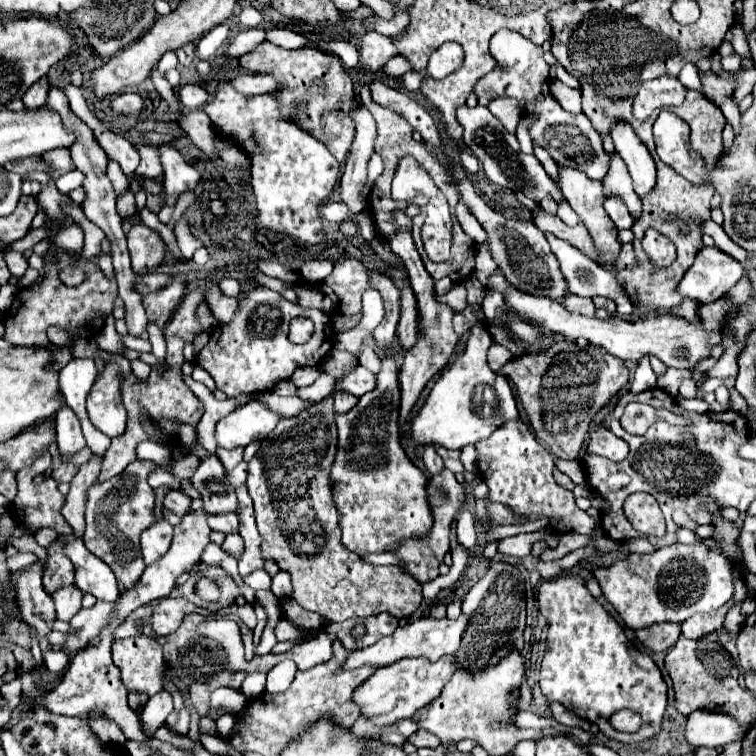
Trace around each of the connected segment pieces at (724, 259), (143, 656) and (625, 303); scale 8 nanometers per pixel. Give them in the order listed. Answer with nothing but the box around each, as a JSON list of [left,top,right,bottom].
[[678,247,744,303],[112,635,166,697],[544,233,634,315]]

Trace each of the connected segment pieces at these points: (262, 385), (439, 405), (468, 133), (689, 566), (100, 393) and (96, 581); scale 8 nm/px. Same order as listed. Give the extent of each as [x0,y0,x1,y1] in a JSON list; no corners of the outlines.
[[200,287,324,397],[412,325,518,449],[456,105,562,203],[593,541,734,629],[86,362,126,437],[64,535,120,603]]

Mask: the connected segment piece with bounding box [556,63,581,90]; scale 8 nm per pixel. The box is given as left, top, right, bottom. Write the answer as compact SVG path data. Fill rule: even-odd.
M559 63L556 64L556 78L574 89L581 90L578 79L571 76Z

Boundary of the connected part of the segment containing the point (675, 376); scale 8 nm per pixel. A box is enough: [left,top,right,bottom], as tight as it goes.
[658,369,693,395]

